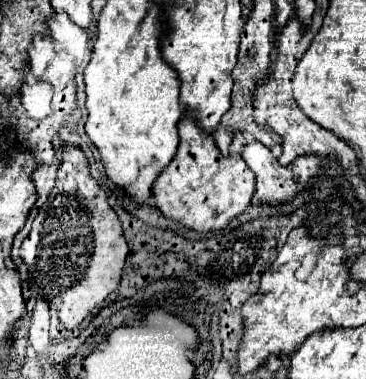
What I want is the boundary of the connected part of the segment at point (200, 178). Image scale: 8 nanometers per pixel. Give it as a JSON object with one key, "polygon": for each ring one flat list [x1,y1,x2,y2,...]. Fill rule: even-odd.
{"polygon":[[181,118,181,122,179,122,179,138,181,138,181,142,179,142,175,158,159,174,159,178,153,184,153,202,161,210,163,216,167,216,171,222,177,222,177,224,181,224,181,226,185,226,189,230,195,230,199,234,221,230,231,220,235,220,241,212,245,212,245,208,251,204,251,198,253,198,255,176,247,168,245,160,241,158,241,148,245,146,245,138,239,132,233,136,233,142,231,142,227,158,221,156,221,152,215,146,213,138,203,134,203,130,199,130,199,126,195,126,193,118]]}

